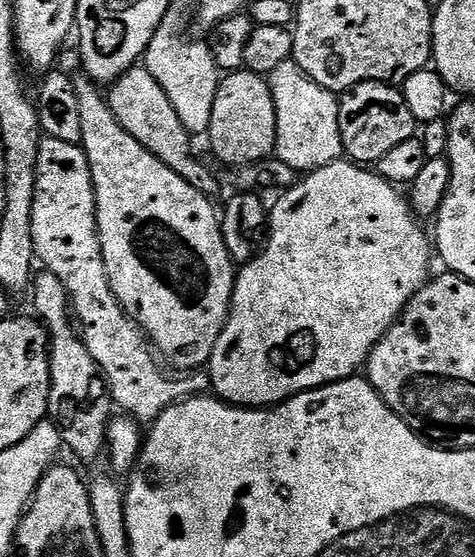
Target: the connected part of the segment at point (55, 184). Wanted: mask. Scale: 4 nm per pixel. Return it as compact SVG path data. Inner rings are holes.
M53 137L41 140L36 159L32 242L35 260L39 264L41 261L47 272L62 279L71 312L78 322L78 332L100 369L108 386L108 395L117 410L125 409L128 412L125 414L137 422L151 423L170 403L189 395L203 394L209 388L207 372L192 371L187 375L176 375L180 377L167 377L156 366L158 357L144 330L124 314L123 307L108 286L100 236L96 230L94 183L88 157L80 145L62 143Z

